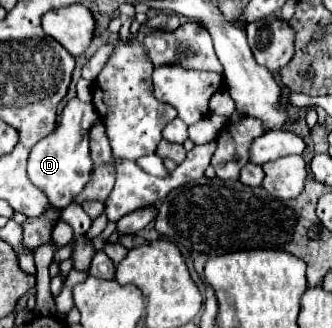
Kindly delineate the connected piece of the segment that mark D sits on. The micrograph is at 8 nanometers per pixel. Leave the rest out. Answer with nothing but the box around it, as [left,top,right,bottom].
[29,97,97,209]

